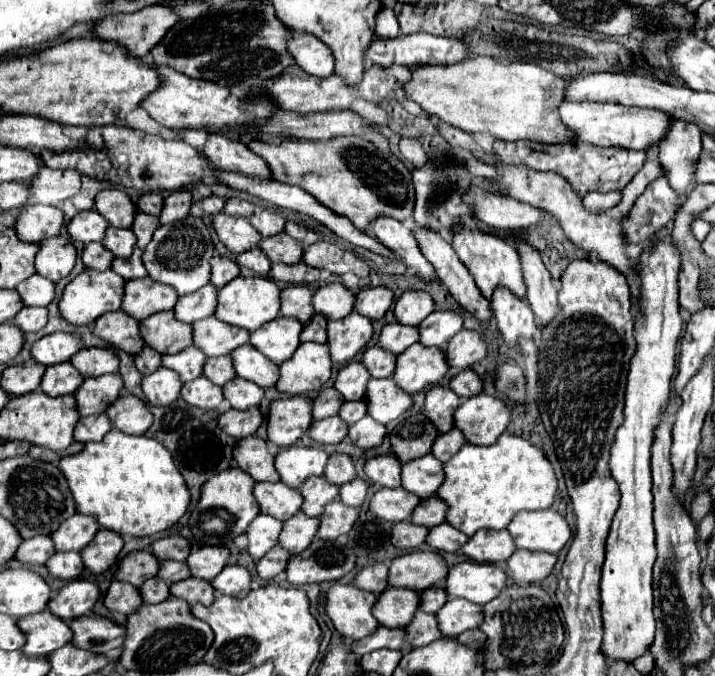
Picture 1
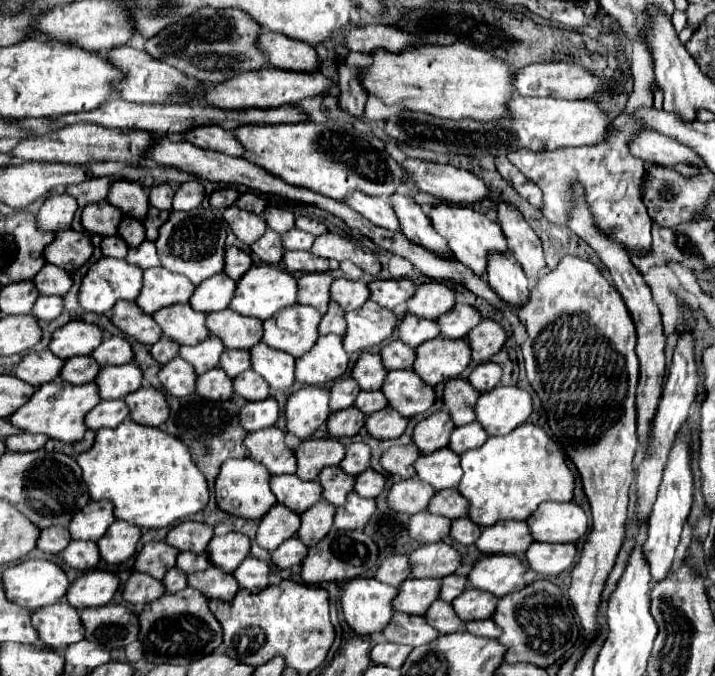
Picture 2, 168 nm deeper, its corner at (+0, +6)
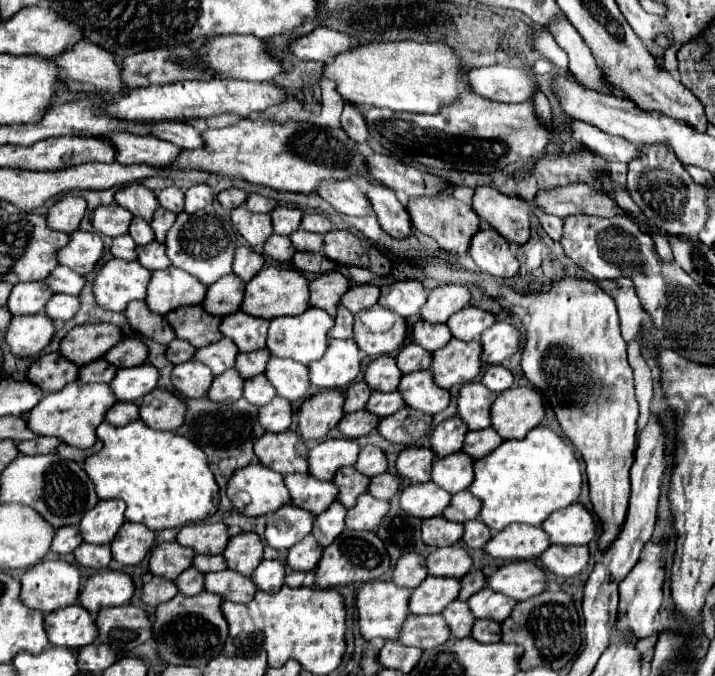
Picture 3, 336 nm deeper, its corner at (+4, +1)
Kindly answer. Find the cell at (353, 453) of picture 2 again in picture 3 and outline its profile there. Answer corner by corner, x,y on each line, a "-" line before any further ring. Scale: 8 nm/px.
366,445
362,447
362,453
356,461
356,469
362,473
362,475
368,475
368,477
374,477
374,475
380,475
388,469
388,459
386,459
386,453
382,453
380,447
374,447
374,445

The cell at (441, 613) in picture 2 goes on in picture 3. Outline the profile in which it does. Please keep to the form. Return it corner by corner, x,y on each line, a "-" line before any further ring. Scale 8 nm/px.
452,601
444,611
442,617
446,617
448,625
452,627
454,637
468,637
472,633
472,625
476,617
472,615
468,603
464,601

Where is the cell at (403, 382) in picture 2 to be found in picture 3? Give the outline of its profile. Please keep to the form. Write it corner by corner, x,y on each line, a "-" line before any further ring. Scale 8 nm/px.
416,371
404,375
398,391
404,395
408,407
420,409
430,415
444,411
450,403
450,393
434,385
434,377
430,371

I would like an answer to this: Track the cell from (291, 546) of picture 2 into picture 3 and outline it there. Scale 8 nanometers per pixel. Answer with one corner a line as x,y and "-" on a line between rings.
308,535
304,541
290,547
286,563
288,563
288,567
292,567
296,571
312,571
318,565
322,551
324,551
324,547
318,545
318,541
312,535

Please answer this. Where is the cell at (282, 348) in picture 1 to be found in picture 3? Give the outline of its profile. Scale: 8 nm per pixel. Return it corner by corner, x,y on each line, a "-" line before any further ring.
310,307
306,313
296,317
278,317
270,323
268,331
268,349
276,357
288,357
288,359
320,359
328,347
328,331
334,327
334,317
324,313
322,309

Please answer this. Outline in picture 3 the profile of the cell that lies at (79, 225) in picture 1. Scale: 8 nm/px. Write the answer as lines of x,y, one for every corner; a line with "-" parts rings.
116,203
102,205
92,213
92,225
98,233
108,237
120,237
128,233
128,225
132,221
132,213

